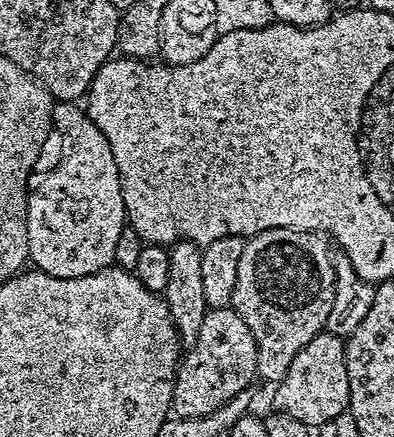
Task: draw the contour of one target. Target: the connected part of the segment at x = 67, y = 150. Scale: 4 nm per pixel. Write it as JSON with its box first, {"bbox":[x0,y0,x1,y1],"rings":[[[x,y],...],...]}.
{"bbox":[26,102,124,278],"rings":[[[56,102],[52,107],[54,141],[50,146],[52,159],[48,167],[33,170],[28,177],[28,219],[26,247],[31,265],[55,278],[81,278],[94,272],[109,269],[114,263],[114,247],[124,230],[124,201],[122,184],[118,176],[118,164],[114,164],[114,152],[102,136],[98,124],[90,120],[87,109],[74,102]]]}

